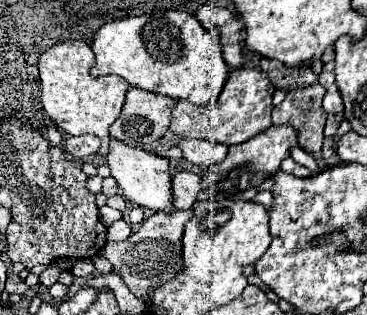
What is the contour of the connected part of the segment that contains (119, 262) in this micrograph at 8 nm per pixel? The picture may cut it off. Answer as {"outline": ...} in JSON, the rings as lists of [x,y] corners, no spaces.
{"outline":[[[192,210],[182,212],[154,212],[148,216],[136,232],[130,234],[124,242],[106,242],[102,248],[102,256],[112,262],[116,272],[122,276],[130,292],[138,298],[144,298],[148,290],[168,278],[174,278],[182,270],[180,262],[180,246],[182,246],[182,234],[186,222],[192,218]]]}

